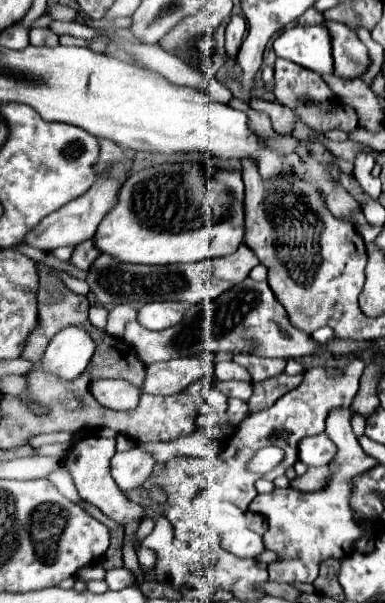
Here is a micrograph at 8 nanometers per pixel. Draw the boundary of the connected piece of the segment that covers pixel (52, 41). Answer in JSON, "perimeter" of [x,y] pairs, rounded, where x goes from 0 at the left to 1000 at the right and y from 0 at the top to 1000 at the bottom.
{"perimeter":[[[88,46],[78,50],[78,73],[83,76],[151,76],[151,60],[130,46]]]}

